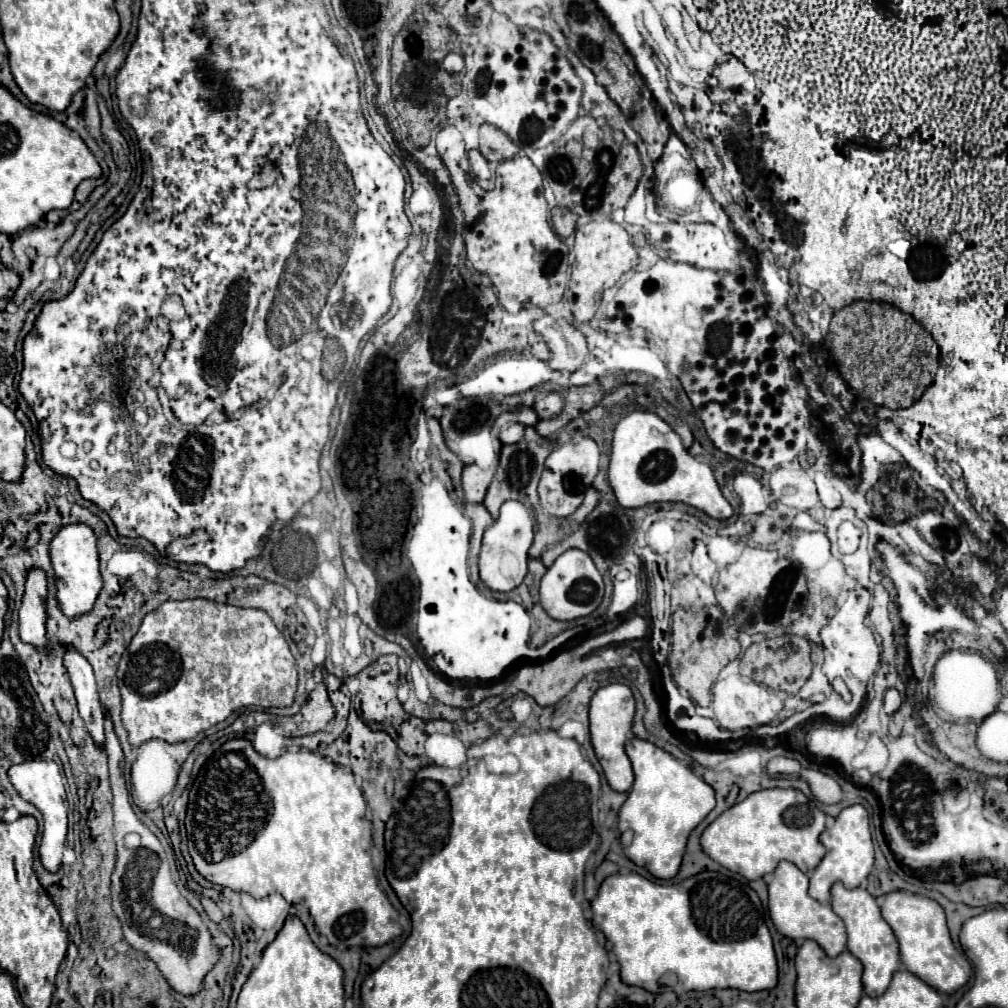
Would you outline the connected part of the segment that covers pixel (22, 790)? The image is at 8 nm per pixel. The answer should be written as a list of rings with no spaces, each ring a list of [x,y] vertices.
[[[24,761],[8,769],[8,779],[18,791],[18,795],[32,803],[44,815],[44,833],[40,841],[40,861],[50,871],[56,873],[62,865],[62,851],[66,845],[66,825],[68,825],[68,799],[60,775],[60,767],[54,761]]]

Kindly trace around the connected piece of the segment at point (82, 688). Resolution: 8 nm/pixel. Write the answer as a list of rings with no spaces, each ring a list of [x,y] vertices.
[[[66,651],[64,665],[66,665],[66,669],[70,673],[70,681],[74,685],[80,717],[84,719],[86,729],[88,729],[90,737],[94,739],[94,745],[98,749],[102,749],[102,745],[104,745],[104,705],[98,697],[92,667],[82,655],[76,655],[76,651]]]

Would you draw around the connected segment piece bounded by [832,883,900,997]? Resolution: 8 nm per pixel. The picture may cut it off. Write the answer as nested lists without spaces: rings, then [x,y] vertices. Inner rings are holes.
[[[834,883],[832,909],[836,911],[836,915],[840,915],[840,919],[844,919],[848,931],[848,951],[856,955],[864,965],[864,993],[870,997],[880,997],[888,989],[892,975],[900,967],[900,949],[892,927],[882,919],[876,899],[862,887],[846,889],[842,883]]]

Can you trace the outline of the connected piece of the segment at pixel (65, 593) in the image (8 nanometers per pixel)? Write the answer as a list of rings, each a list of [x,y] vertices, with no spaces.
[[[66,525],[60,533],[52,539],[50,557],[56,571],[56,585],[58,585],[58,601],[60,609],[66,617],[76,619],[86,615],[94,609],[98,593],[102,589],[100,577],[100,563],[98,563],[98,549],[96,549],[96,535],[88,525]]]

